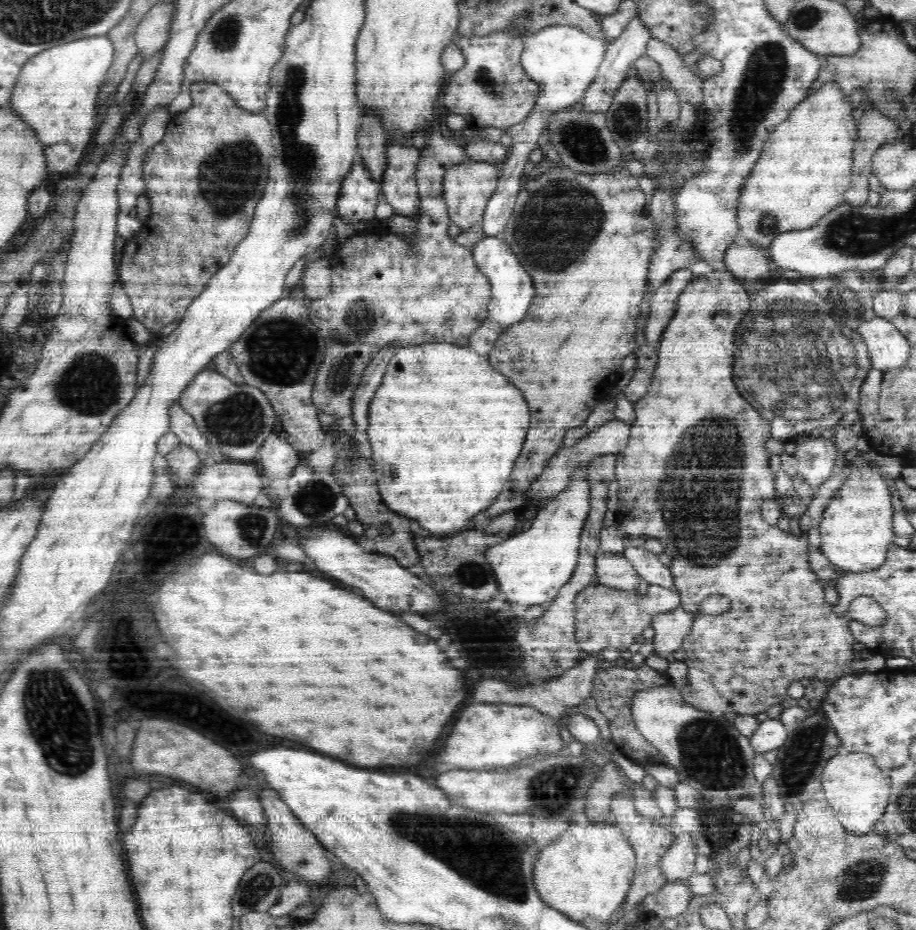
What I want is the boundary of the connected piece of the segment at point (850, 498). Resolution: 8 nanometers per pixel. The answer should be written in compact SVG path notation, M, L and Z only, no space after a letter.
M850 465L850 474L828 502L819 523L822 556L839 572L874 570L886 560L887 550L897 536L892 527L894 509L890 502L889 479L872 467Z

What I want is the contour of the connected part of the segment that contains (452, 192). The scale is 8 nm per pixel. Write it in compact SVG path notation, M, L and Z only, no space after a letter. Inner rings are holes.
M474 160L451 166L446 171L443 178L443 197L447 204L447 213L452 224L456 224L461 232L481 222L487 202L496 190L500 174L500 171L494 167L494 164L490 162L476 162Z

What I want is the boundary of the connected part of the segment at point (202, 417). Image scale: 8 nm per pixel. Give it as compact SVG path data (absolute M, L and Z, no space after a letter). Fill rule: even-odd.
M211 367L199 373L195 381L184 388L179 404L196 421L213 451L221 452L229 460L255 461L264 440L271 436L276 424L273 406L260 389L246 382L232 382Z

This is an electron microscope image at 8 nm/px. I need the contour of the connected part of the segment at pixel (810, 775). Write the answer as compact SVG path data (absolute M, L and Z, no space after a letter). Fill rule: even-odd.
M810 712L802 722L789 728L786 742L776 749L777 760L772 773L784 804L799 806L820 796L823 768L830 758L838 754L839 746L840 739L824 714Z

